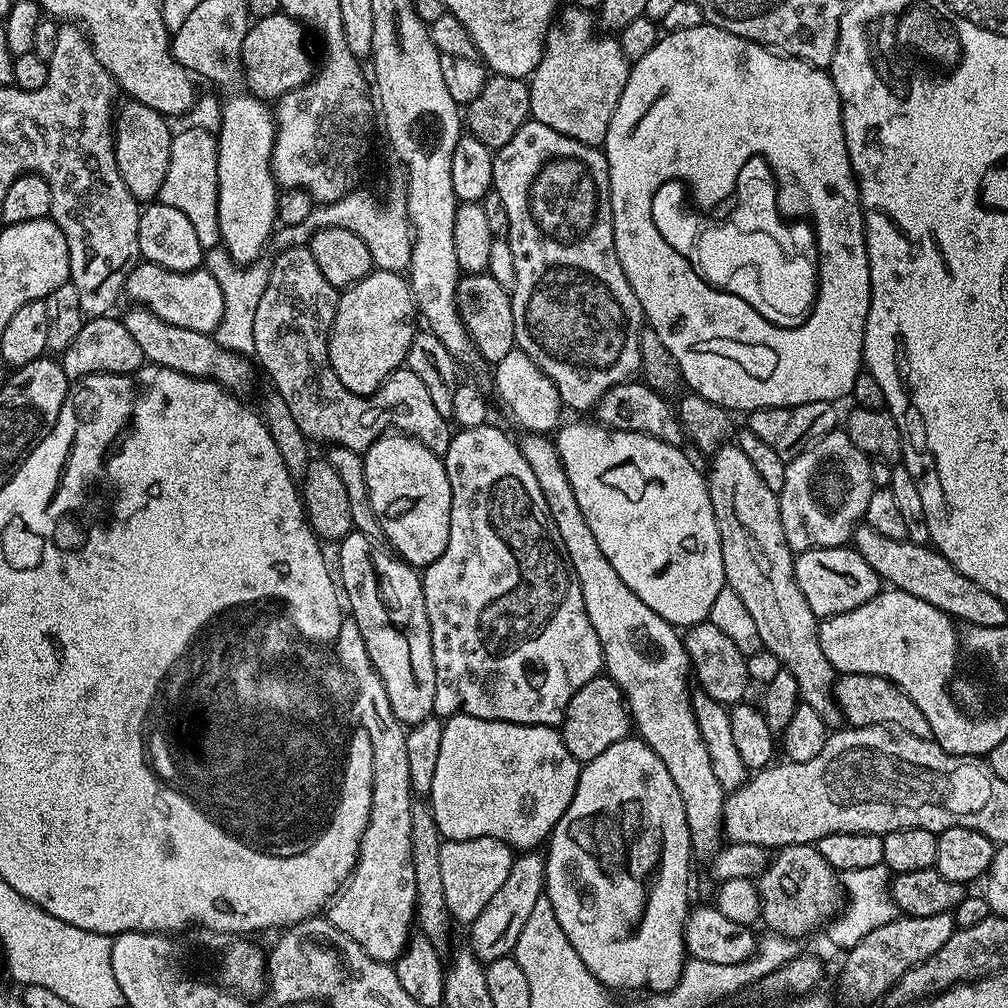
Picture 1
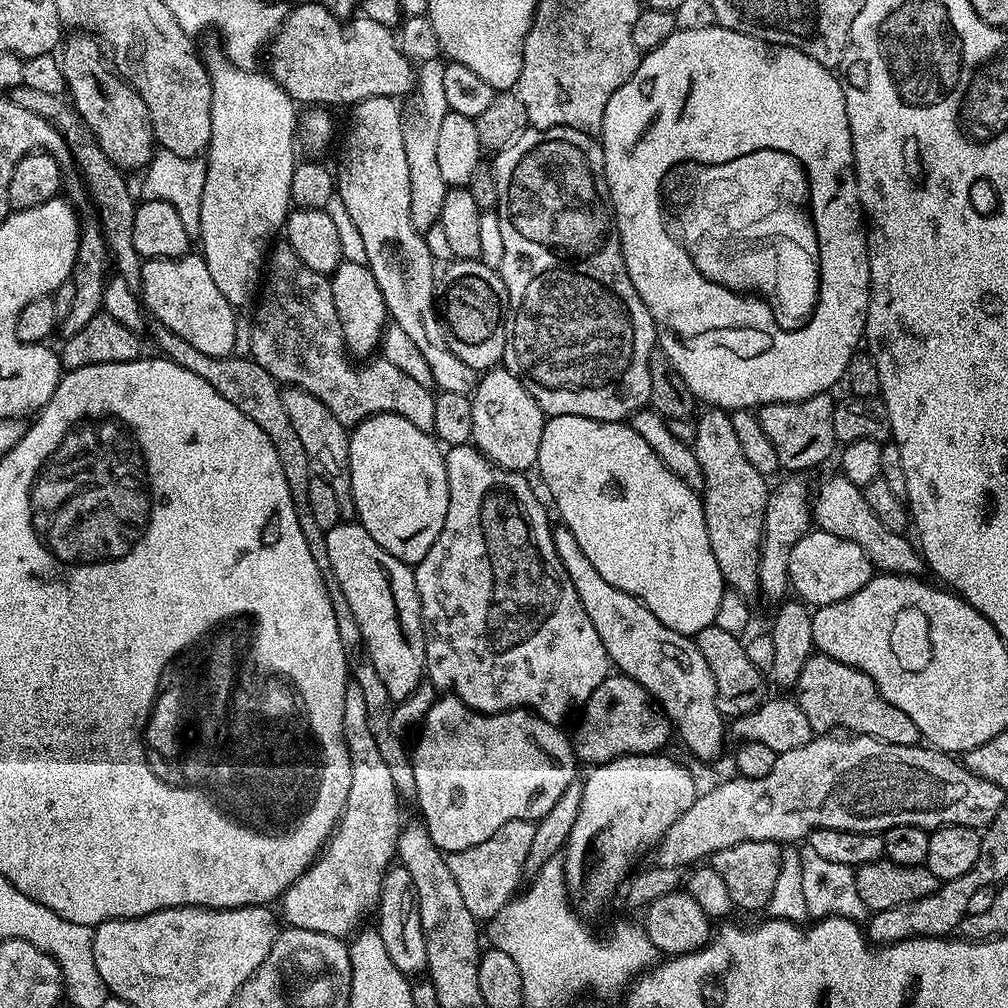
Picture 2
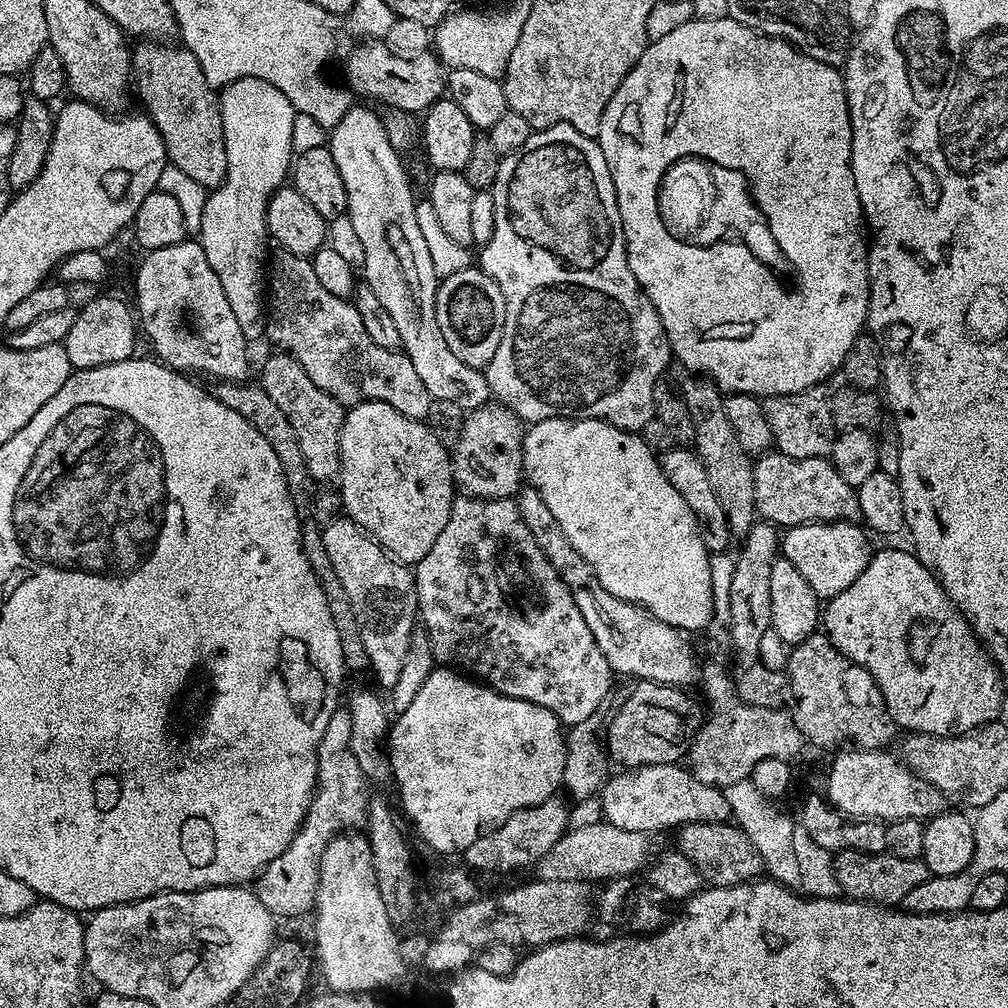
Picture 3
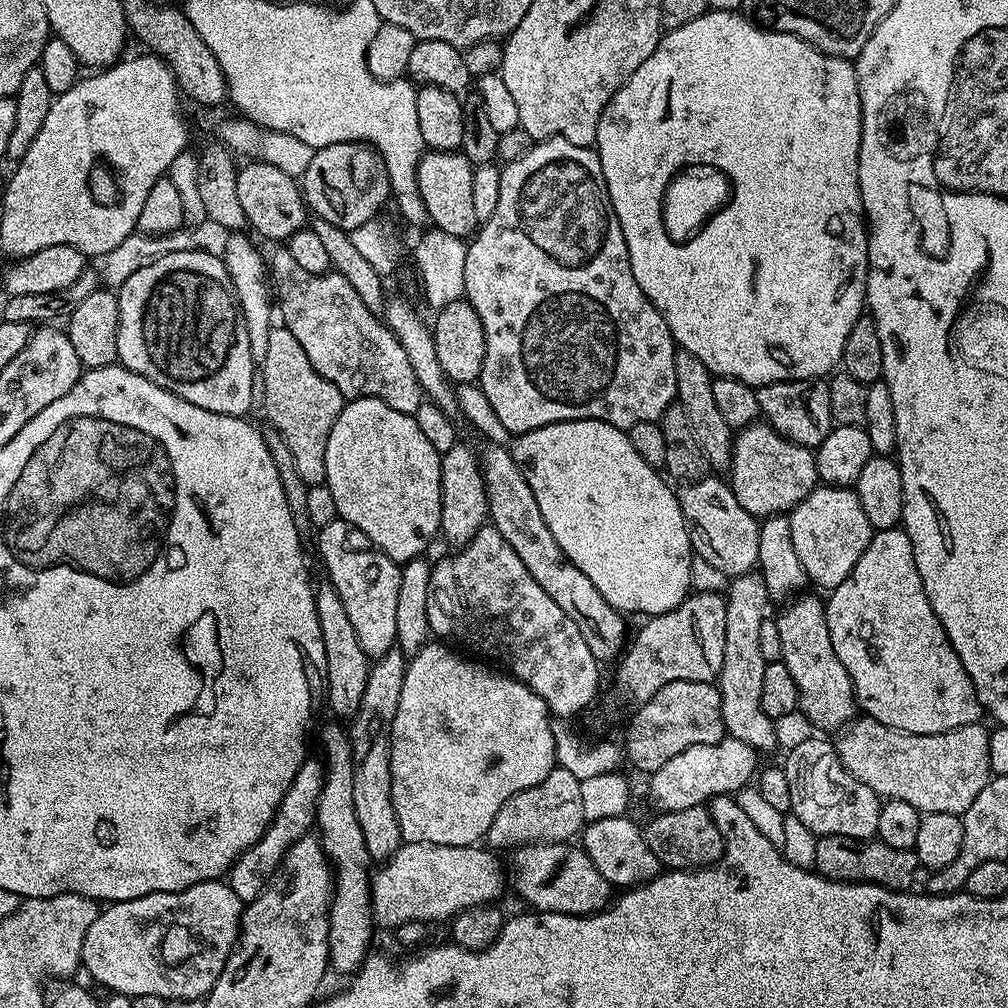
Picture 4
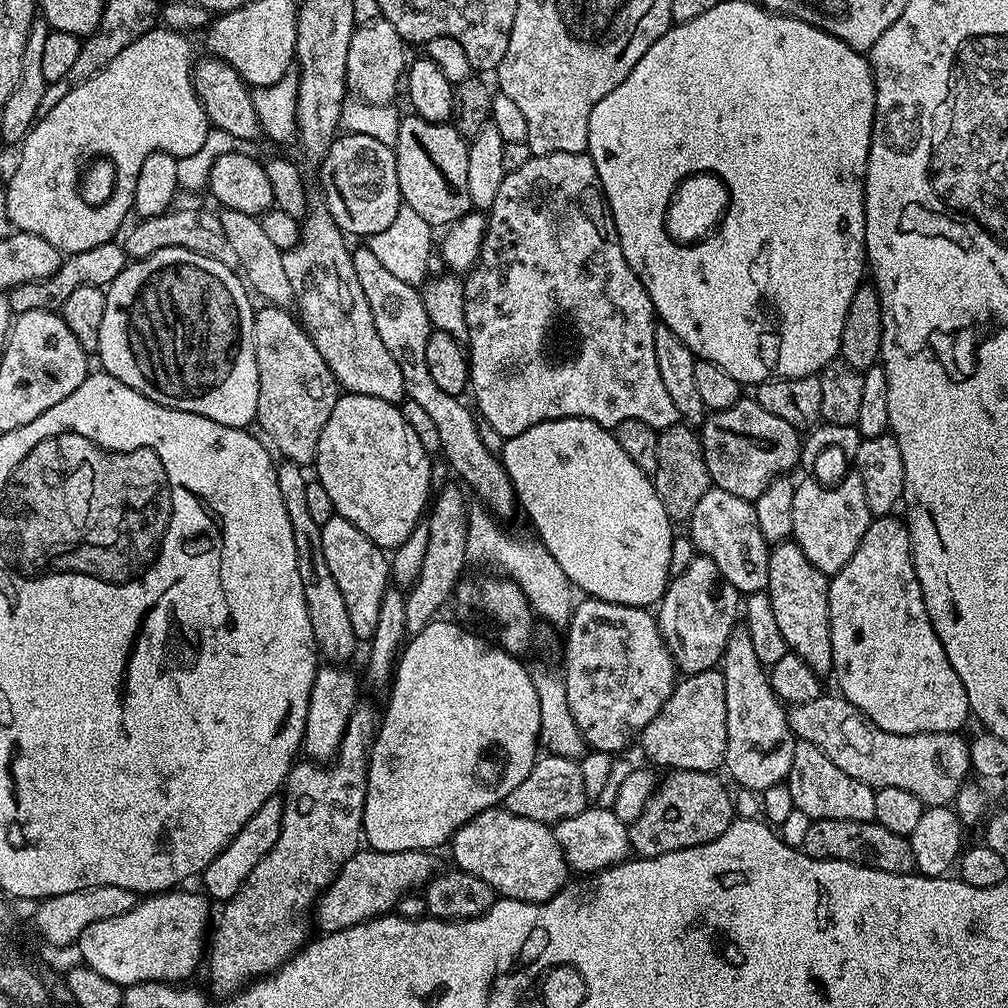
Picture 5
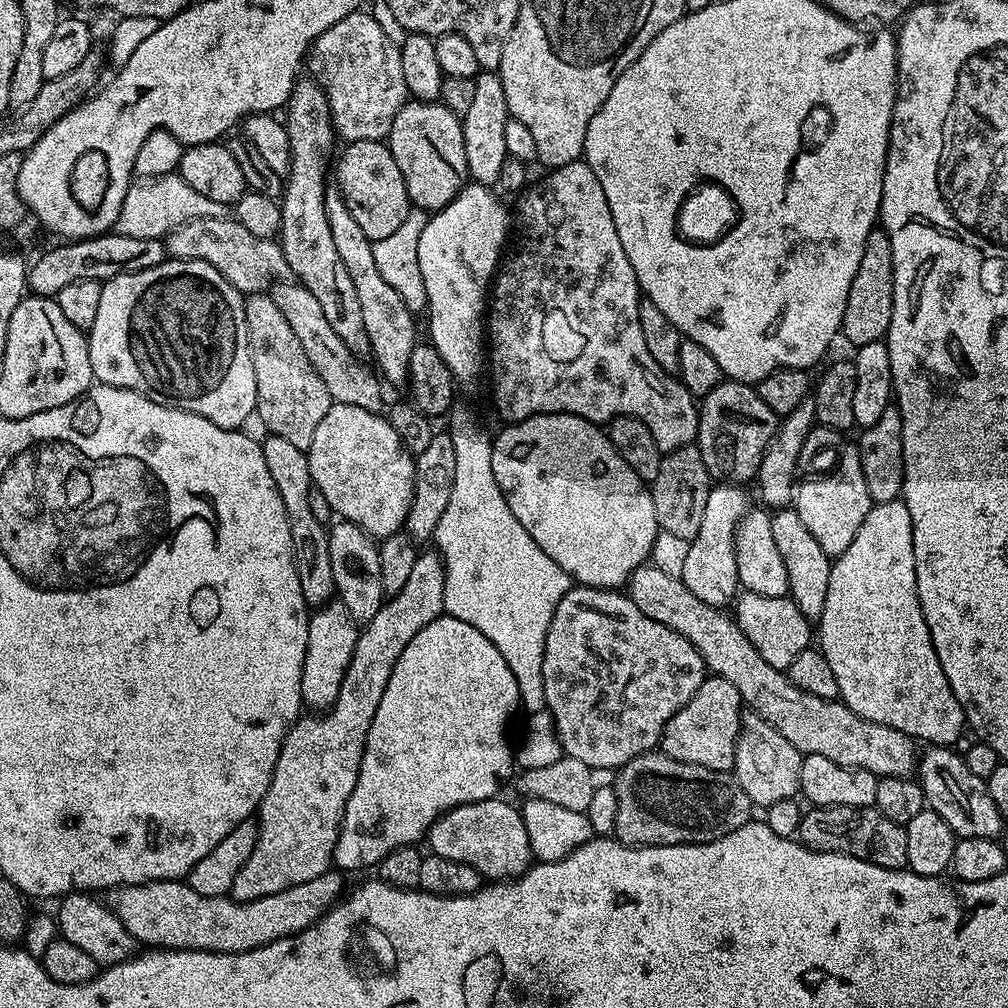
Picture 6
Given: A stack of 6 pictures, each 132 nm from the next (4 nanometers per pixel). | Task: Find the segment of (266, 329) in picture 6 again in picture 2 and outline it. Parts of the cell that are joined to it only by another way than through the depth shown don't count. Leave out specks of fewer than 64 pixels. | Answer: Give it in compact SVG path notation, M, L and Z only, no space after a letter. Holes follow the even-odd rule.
M291 386L282 391L282 406L286 406L286 415L290 418L302 446L306 450L306 459L310 462L310 470L313 477L330 482L338 497L338 510L345 521L356 520L356 507L354 506L354 494L350 490L350 435L349 429L314 394L310 394L301 388Z

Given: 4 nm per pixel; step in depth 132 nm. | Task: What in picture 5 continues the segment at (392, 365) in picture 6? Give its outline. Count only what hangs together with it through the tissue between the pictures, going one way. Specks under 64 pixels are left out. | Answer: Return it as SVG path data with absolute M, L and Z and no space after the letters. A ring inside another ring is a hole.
M367 246L351 249L354 262L354 274L358 274L358 282L362 282L362 294L366 294L366 302L370 302L370 314L374 314L374 326L386 350L398 362L398 370L402 372L402 382L407 399L418 402L426 410L427 416L434 421L438 429L440 452L448 459L447 467L457 472L470 487L476 491L481 505L497 518L512 516L518 512L516 491L506 474L501 457L491 448L487 448L480 433L481 425L459 396L446 394L446 390L438 390L430 369L426 367L426 342L434 330L427 318L426 306L418 291L417 285L402 282L374 258Z

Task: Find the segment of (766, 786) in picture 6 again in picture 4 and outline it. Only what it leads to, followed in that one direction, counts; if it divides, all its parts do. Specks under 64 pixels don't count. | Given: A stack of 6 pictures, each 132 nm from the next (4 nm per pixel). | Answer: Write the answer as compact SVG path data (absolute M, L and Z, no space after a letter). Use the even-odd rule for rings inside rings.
M759 571L731 577L726 588L726 650L722 650L722 670L718 677L724 731L731 739L760 754L775 746L778 728L777 721L770 719L762 708L762 678L766 661L762 658L758 634L762 630L762 622L769 619L768 607L766 582Z

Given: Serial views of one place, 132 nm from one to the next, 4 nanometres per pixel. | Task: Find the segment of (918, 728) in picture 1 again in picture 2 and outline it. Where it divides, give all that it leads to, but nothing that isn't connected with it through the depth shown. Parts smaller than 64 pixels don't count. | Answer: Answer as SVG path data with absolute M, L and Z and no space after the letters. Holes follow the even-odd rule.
M814 654L806 666L802 666L802 674L794 689L794 699L802 714L806 714L813 733L828 734L840 730L836 728L849 728L849 733L872 736L875 740L885 740L898 746L921 743L920 731L918 726L914 726L914 718L910 718L910 714L902 714L898 706L886 702L878 686L874 686L872 679L862 670L829 656Z

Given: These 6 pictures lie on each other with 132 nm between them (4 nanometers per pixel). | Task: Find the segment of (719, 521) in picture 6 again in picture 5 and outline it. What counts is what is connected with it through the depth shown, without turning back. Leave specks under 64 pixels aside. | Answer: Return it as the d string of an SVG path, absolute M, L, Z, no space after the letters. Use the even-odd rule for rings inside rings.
M696 554L693 555L690 566L686 566L686 570L682 570L682 574L669 579L668 589L664 591L664 597L660 599L655 618L662 638L676 662L677 669L681 673L691 674L716 668L723 661L726 642L737 627L741 612L741 593L737 592L734 586L730 586L730 582L726 582L726 578L722 578L718 566L714 566L714 562L709 556Z

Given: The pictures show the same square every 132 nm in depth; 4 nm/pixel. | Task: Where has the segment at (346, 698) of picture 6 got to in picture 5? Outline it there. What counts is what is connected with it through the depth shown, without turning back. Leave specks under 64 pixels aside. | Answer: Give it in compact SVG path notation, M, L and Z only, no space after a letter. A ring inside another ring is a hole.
M451 482L445 483L435 493L426 523L430 530L430 543L426 546L425 561L418 578L407 589L406 626L409 633L421 632L432 620L437 619L440 607L453 599L456 585L465 575L464 564L468 558L468 514L469 505L464 505L464 496ZM364 702L357 703L350 714L346 734L340 743L340 751L335 760L327 766L320 762L297 763L288 773L286 787L282 792L284 817L278 842L274 850L250 870L246 882L223 905L224 913L220 921L215 921L214 935L210 940L210 951L206 956L208 976L212 979L212 988L223 994L236 994L249 987L252 981L271 977L281 971L292 957L305 947L308 936L310 909L319 900L321 894L332 885L332 880L340 873L340 868L353 854L361 851L364 831L364 799L368 789L368 758L372 750L372 741L378 727L378 712Z

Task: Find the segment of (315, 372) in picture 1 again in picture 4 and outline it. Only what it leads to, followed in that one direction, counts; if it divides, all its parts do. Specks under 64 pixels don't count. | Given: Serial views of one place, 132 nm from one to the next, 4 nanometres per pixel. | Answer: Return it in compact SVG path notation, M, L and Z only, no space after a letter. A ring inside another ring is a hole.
M286 250L270 256L270 288L274 293L274 304L283 327L298 338L310 366L334 382L338 390L348 400L378 398L394 410L414 414L426 400L420 389L414 366L402 350L402 342L389 330L388 325L377 313L366 310L362 298L342 274L329 270L314 274L302 270Z

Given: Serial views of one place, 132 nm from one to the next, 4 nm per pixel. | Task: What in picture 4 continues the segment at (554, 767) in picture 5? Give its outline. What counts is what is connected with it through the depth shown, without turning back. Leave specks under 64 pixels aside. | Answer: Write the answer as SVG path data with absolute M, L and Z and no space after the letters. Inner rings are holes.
M555 767L550 774L546 774L546 778L542 778L542 782L538 782L538 786L530 786L530 790L522 790L518 794L510 797L502 806L502 810L498 810L498 814L494 814L494 822L490 822L490 830L486 837L486 844L489 849L508 848L507 850L515 850L521 844L534 844L537 842L568 842L573 838L579 837L586 823L582 814L582 786L581 780L574 778L574 774L570 774L570 770L562 767Z

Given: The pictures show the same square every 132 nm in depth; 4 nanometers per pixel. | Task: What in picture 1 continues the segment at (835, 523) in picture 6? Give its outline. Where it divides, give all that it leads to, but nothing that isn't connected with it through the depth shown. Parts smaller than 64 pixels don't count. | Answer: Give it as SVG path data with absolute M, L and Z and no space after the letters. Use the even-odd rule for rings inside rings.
M811 548L795 557L794 574L798 582L798 590L802 590L802 598L817 618L846 614L850 610L858 610L882 591L880 576L858 554L855 548Z

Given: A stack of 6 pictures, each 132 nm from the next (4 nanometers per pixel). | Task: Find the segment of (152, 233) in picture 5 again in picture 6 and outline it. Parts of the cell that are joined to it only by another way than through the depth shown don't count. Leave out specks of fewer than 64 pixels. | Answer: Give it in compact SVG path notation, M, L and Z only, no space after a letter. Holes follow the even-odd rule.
M227 215L187 220L163 237L163 242L171 259L206 262L214 266L214 270L218 270L218 274L222 274L222 278L226 278L226 282L230 282L230 286L237 288L241 294L264 292L273 282L283 281L289 275L284 252L276 240L254 238L250 230L245 230L235 218Z

